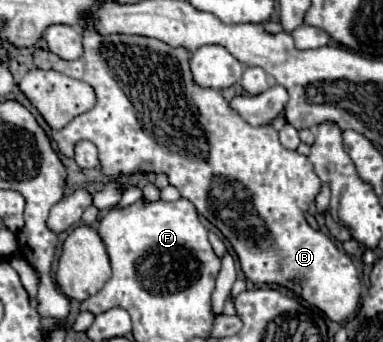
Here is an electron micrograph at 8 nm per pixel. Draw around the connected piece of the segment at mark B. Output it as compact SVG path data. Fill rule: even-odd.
M86 28L82 58L68 62L36 48L34 64L36 68L52 68L70 78L80 78L96 90L96 106L52 134L60 153L72 158L76 142L90 140L98 148L100 170L108 178L138 172L166 174L180 196L190 200L196 206L196 212L206 216L228 238L246 280L254 284L284 286L322 310L334 322L346 320L357 310L360 282L356 266L330 236L310 228L306 222L306 210L322 186L312 162L294 150L286 150L272 126L254 128L244 122L218 90L196 86L188 66L188 50L172 48L160 40L144 36L100 36ZM256 230L268 230L264 244L256 244Z

